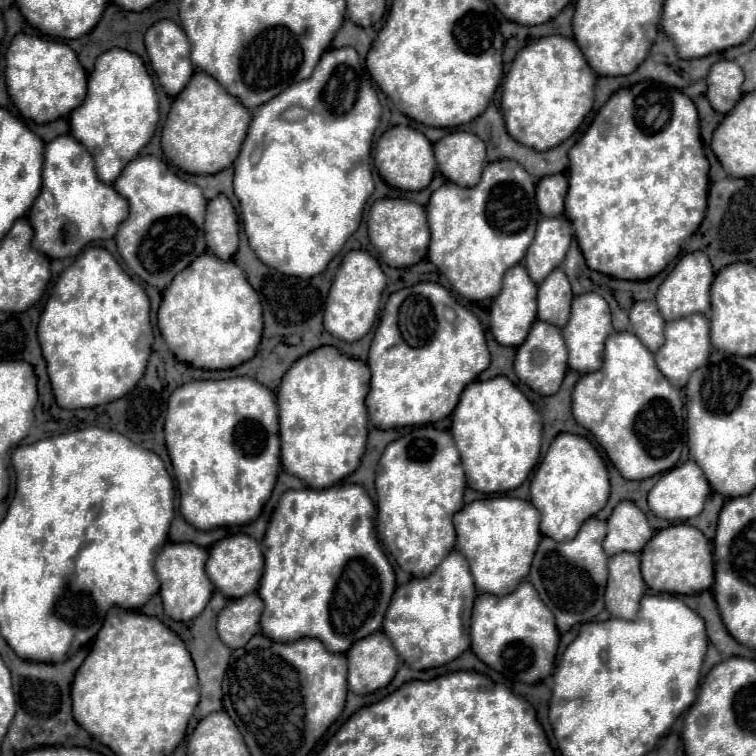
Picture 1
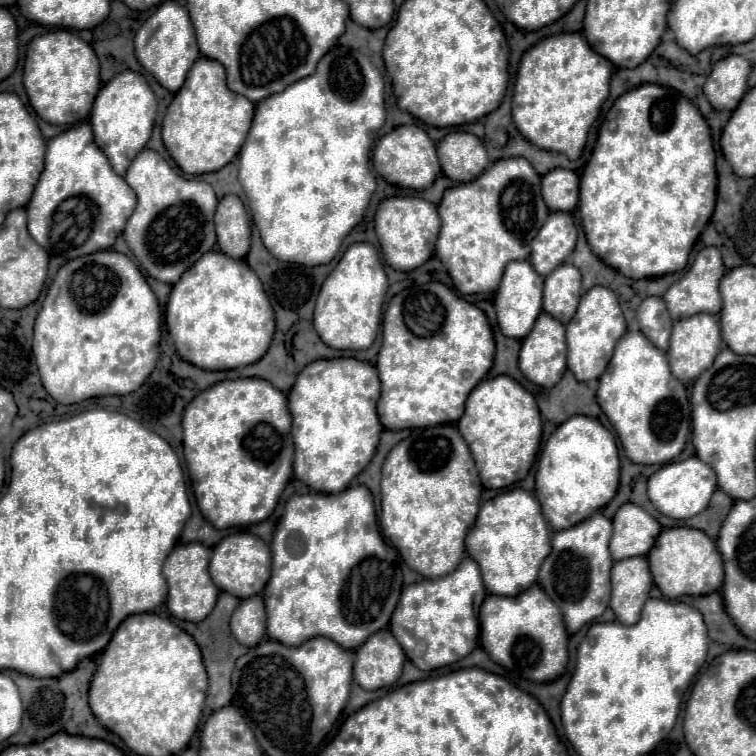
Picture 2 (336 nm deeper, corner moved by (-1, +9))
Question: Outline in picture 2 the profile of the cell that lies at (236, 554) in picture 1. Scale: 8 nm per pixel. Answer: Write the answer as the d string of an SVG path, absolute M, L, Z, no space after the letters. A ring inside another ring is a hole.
M239 532L225 536L215 548L209 562L209 574L217 588L237 596L237 598L249 598L255 594L261 594L271 572L271 550L269 546L255 534Z

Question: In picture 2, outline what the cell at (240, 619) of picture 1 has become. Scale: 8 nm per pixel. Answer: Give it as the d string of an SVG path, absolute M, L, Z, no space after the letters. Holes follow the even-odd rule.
M261 596L239 602L231 616L231 632L245 646L255 646L265 636L265 606Z

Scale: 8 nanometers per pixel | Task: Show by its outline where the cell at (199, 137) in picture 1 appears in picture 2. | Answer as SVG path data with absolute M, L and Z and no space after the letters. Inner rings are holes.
M199 58L167 108L163 118L163 144L185 174L215 172L237 156L249 132L253 110L253 102L227 88L225 68L217 60Z

